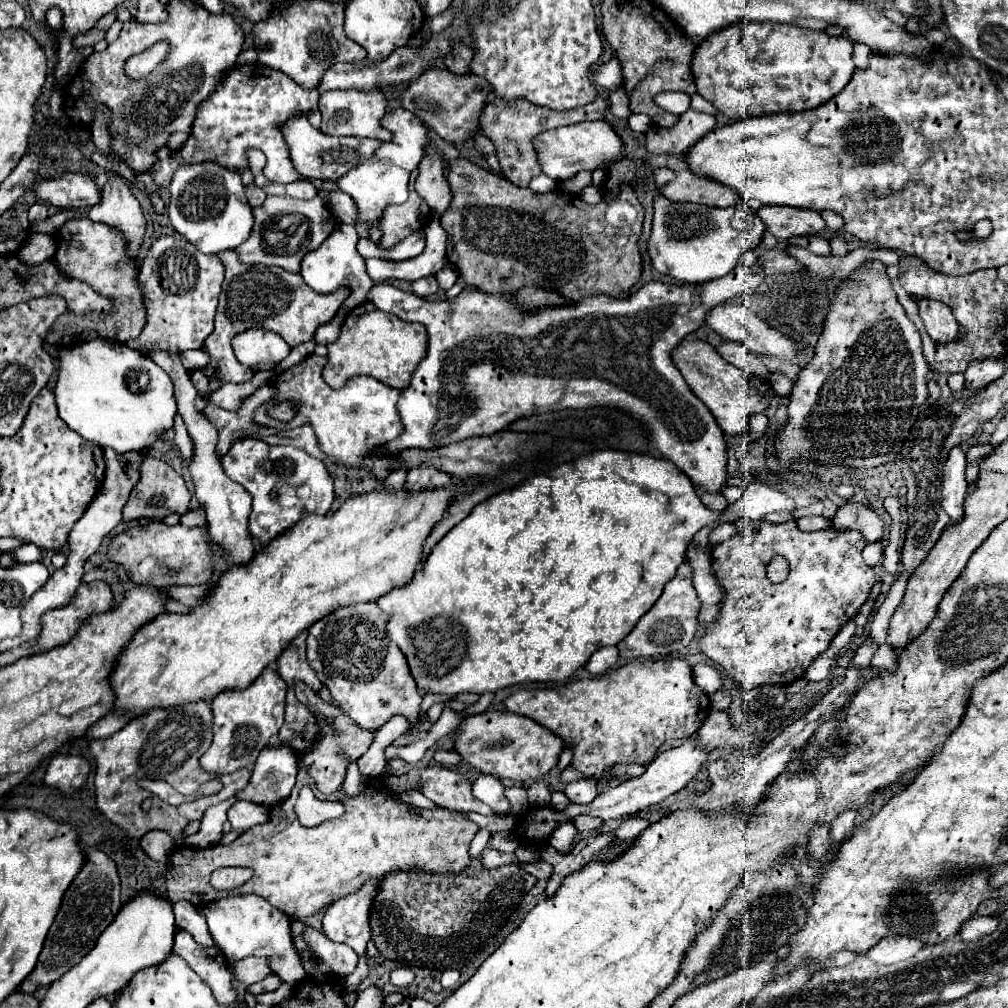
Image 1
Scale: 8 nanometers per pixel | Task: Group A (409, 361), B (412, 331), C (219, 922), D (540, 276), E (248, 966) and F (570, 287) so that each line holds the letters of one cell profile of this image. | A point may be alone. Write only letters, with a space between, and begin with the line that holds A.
A B
C
D F
E

